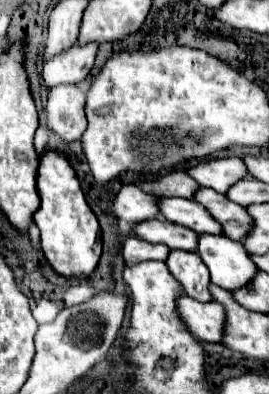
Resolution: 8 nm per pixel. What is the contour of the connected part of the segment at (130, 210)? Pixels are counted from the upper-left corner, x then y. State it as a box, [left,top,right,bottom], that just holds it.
[112,186,156,224]

